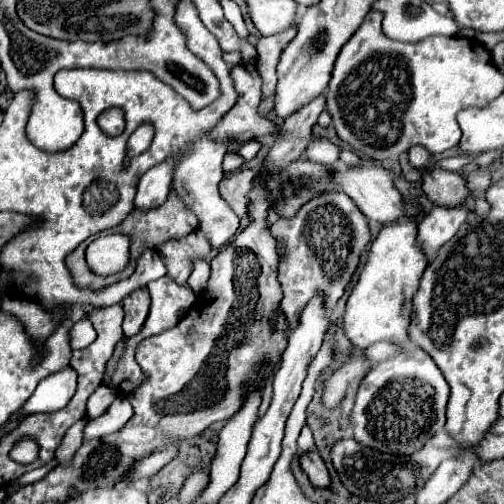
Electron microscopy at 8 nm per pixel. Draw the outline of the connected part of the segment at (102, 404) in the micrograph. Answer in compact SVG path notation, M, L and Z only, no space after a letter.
M101 385L87 401L87 417L93 419L93 417L103 415L103 411L106 411L116 398L117 395L113 389L109 389L107 385Z

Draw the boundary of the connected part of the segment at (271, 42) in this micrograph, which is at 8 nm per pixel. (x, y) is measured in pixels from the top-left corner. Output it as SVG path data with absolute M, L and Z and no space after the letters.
M291 27L283 33L277 33L273 37L263 37L257 41L257 59L259 59L259 75L263 79L263 97L269 97L275 93L277 87L277 63L281 57L281 51L289 45L289 41L297 35L297 29Z

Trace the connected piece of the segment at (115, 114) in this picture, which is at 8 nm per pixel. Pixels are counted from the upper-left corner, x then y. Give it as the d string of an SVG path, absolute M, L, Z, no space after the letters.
M107 109L99 115L97 119L99 127L103 131L107 131L107 135L119 135L119 131L125 129L125 121L123 121L123 113L119 109Z

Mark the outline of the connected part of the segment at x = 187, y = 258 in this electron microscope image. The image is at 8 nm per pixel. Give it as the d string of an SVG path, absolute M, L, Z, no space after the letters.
M195 231L189 237L183 237L179 241L167 241L159 257L167 267L167 273L181 285L187 285L187 279L193 271L193 261L201 259L205 253L211 251L211 245L207 243L205 235L201 231Z

